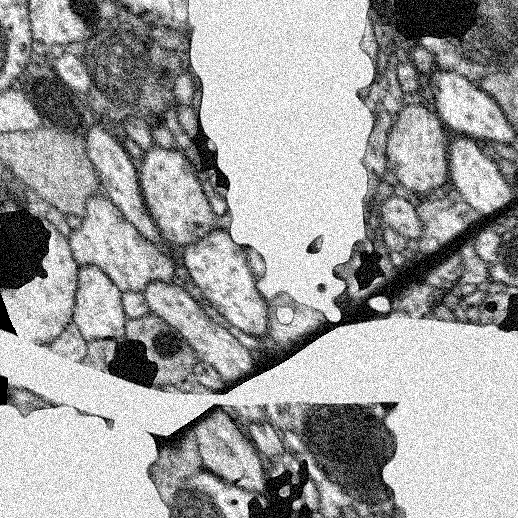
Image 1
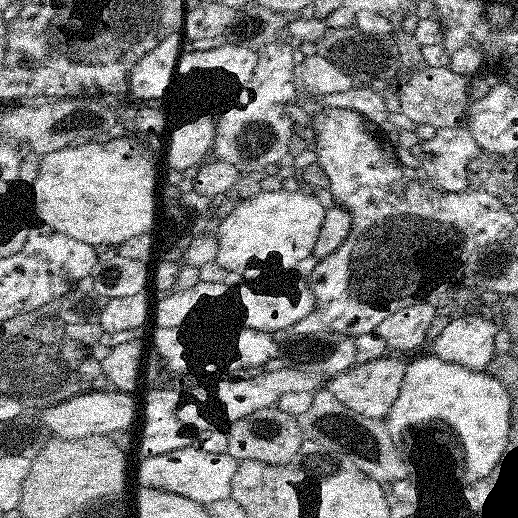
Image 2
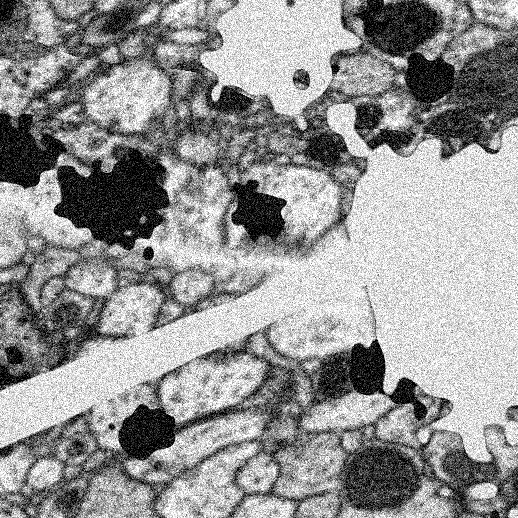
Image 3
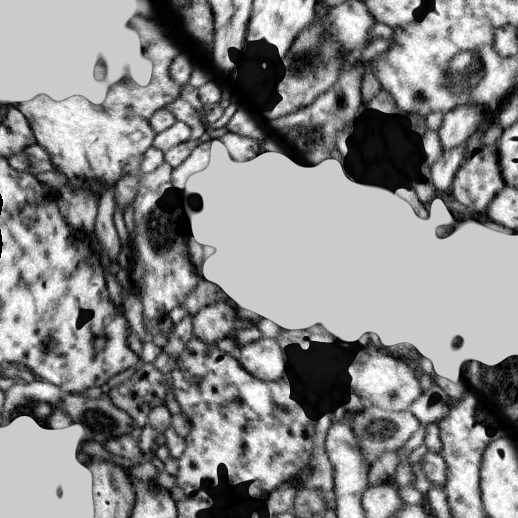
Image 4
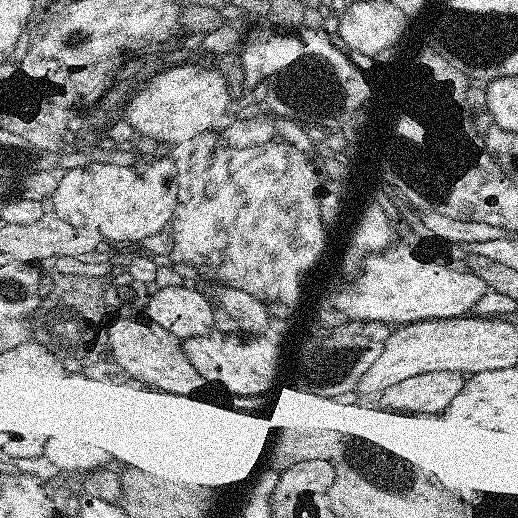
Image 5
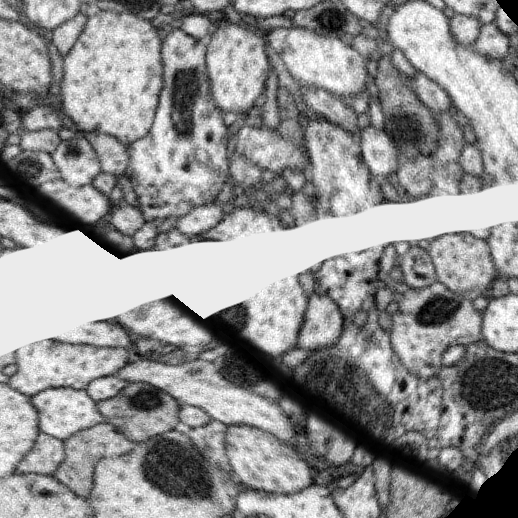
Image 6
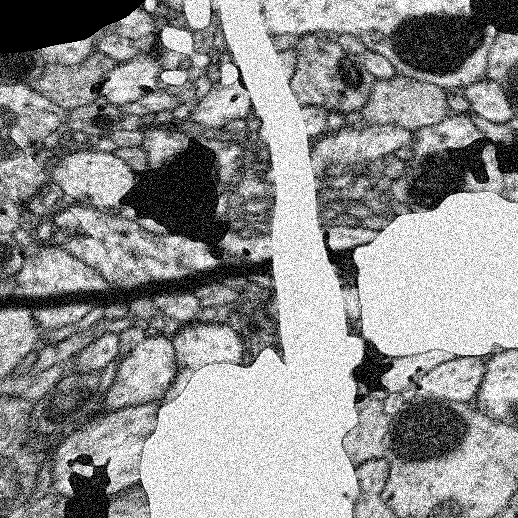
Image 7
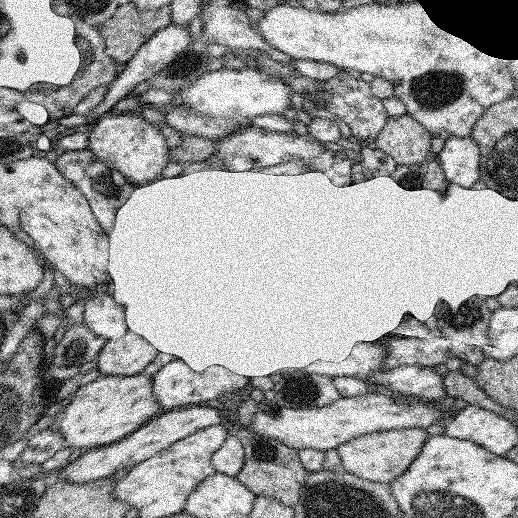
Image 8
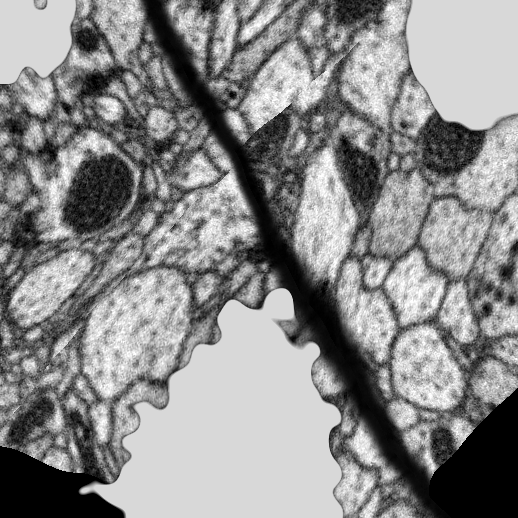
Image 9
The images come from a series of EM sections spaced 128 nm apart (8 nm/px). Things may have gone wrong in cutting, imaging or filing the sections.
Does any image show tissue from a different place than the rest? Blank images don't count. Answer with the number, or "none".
4

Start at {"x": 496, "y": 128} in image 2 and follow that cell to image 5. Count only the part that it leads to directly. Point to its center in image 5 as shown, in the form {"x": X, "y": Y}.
{"x": 507, "y": 99}

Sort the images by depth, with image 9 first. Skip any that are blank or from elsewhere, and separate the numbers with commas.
9, 5, 7, 3, 8, 6, 1, 2

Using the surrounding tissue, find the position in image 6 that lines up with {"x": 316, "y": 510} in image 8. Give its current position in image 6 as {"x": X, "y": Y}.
{"x": 165, "y": 458}

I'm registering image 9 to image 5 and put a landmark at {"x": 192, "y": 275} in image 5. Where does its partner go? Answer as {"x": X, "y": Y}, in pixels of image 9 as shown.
{"x": 256, "y": 266}

